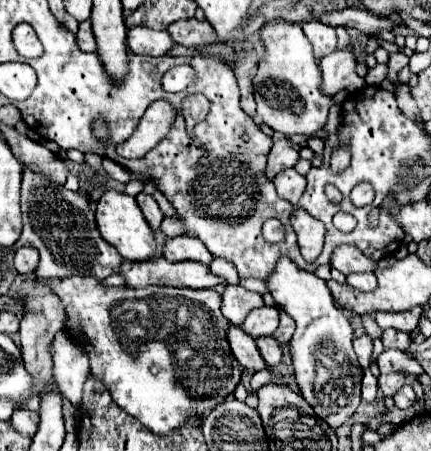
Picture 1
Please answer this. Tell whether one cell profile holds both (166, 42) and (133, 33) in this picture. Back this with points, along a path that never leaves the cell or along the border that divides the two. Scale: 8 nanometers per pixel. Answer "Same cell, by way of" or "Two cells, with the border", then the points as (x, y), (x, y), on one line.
Same cell, by way of (150, 43)

